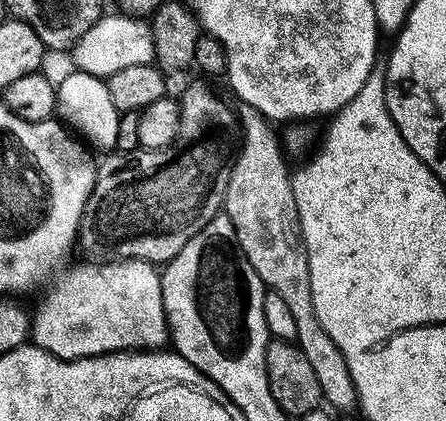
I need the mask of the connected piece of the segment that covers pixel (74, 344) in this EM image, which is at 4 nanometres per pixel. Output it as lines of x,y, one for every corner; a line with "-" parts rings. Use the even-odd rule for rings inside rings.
142,259
86,262
90,263
68,268
51,285
38,312
32,315
32,343
61,359
107,355
119,350
120,345
128,351
165,348
168,328
159,268
-
130,331
146,331
146,336
130,339

